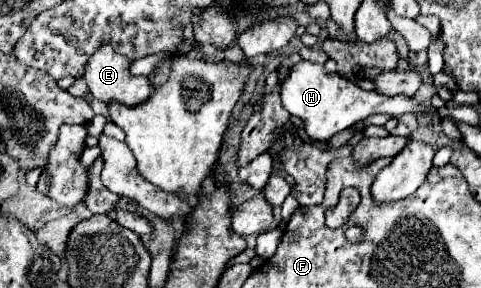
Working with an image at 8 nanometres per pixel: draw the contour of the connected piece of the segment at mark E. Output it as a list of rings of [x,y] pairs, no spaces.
[[[103,45],[89,59],[85,69],[85,83],[91,95],[103,103],[119,101],[127,107],[147,101],[153,93],[147,77],[129,75],[131,61],[123,55],[117,55],[111,45]]]

